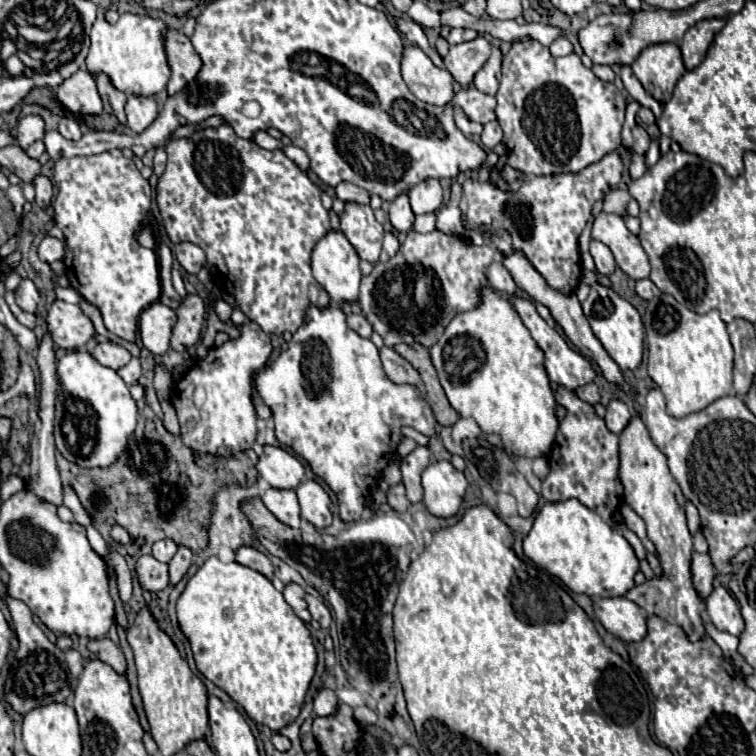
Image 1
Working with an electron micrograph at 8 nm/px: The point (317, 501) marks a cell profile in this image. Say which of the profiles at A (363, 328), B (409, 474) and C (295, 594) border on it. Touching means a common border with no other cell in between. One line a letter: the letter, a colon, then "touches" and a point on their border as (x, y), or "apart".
A: apart
B: apart
C: apart

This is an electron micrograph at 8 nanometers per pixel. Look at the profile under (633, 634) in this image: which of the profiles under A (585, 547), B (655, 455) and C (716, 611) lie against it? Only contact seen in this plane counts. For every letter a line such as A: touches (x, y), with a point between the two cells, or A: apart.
A: touches (608, 597)
B: touches (636, 605)
C: apart

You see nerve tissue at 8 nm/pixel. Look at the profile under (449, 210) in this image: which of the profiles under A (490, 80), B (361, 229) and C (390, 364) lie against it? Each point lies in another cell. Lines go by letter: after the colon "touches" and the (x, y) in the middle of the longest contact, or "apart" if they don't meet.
A: apart
B: apart
C: apart

